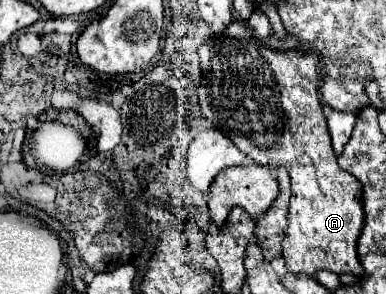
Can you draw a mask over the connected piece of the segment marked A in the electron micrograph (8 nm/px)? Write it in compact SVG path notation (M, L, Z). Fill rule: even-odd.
M231 22L229 28L223 34L215 36L211 44L203 44L199 48L199 58L203 70L203 80L199 86L203 114L225 134L229 134L237 148L253 158L259 166L285 166L291 174L293 196L289 206L289 224L283 240L287 270L295 276L315 276L321 270L329 270L339 276L363 278L363 266L357 256L357 240L365 220L361 184L355 176L337 166L337 156L331 148L327 122L321 112L319 58L315 58L313 52L275 52L271 48L265 48L261 40L253 36L247 26L243 26L243 22Z

